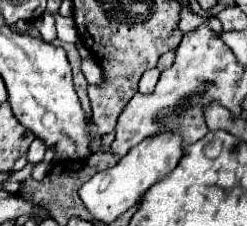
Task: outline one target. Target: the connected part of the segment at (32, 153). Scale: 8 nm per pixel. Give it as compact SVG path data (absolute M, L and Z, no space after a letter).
M35 139L33 143L31 143L31 147L29 147L29 153L27 153L27 161L31 161L31 163L39 163L41 159L43 159L43 155L45 155L45 141L41 141L41 139Z

